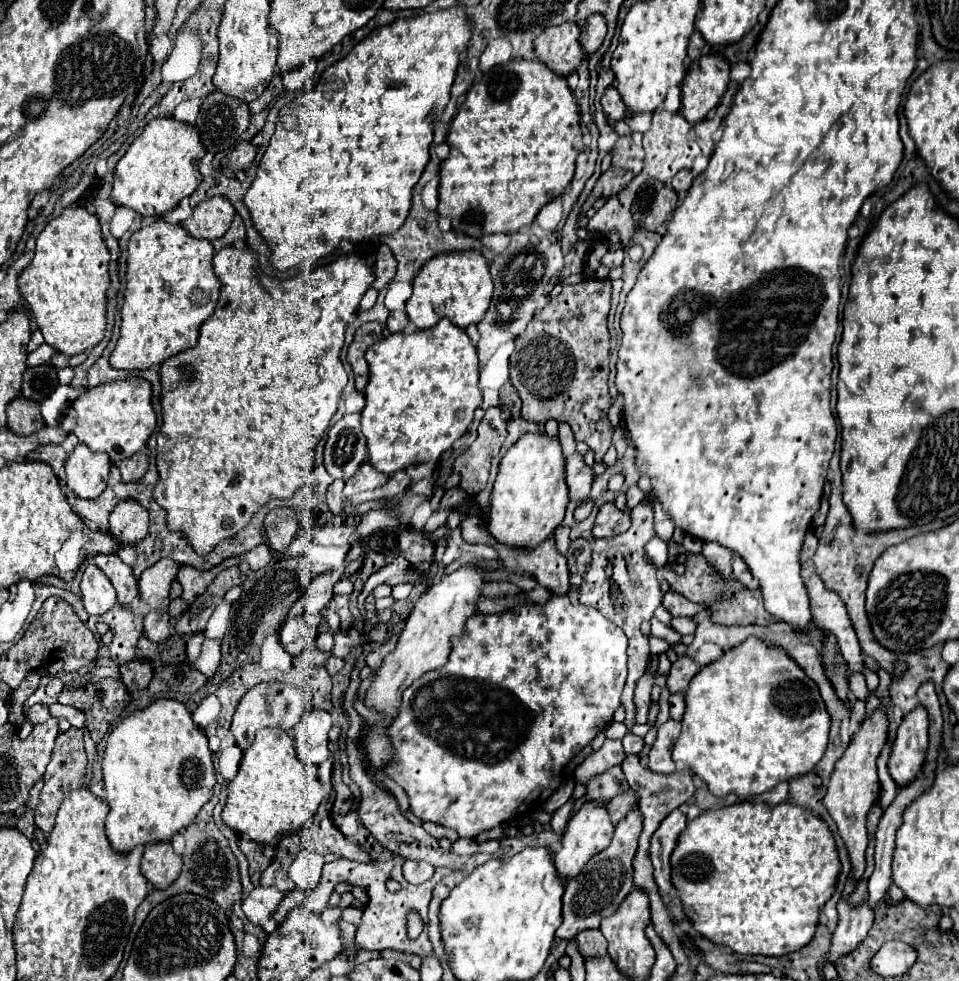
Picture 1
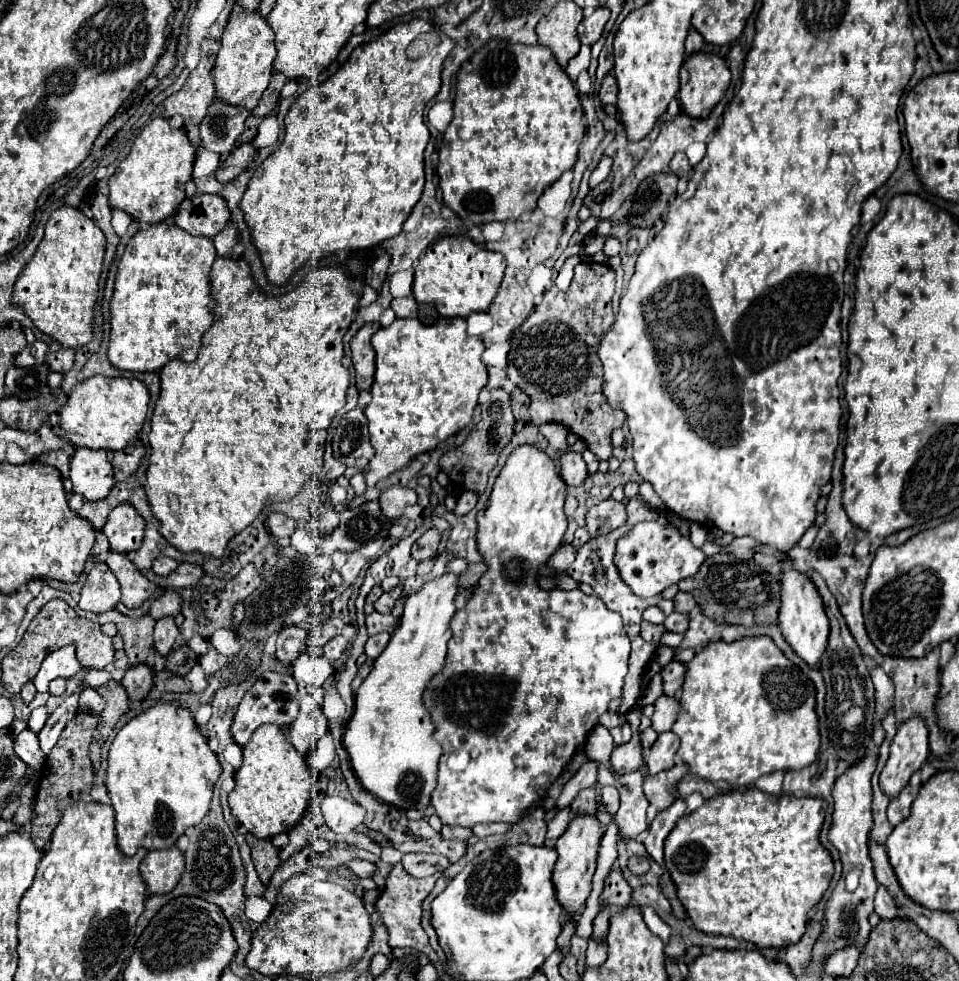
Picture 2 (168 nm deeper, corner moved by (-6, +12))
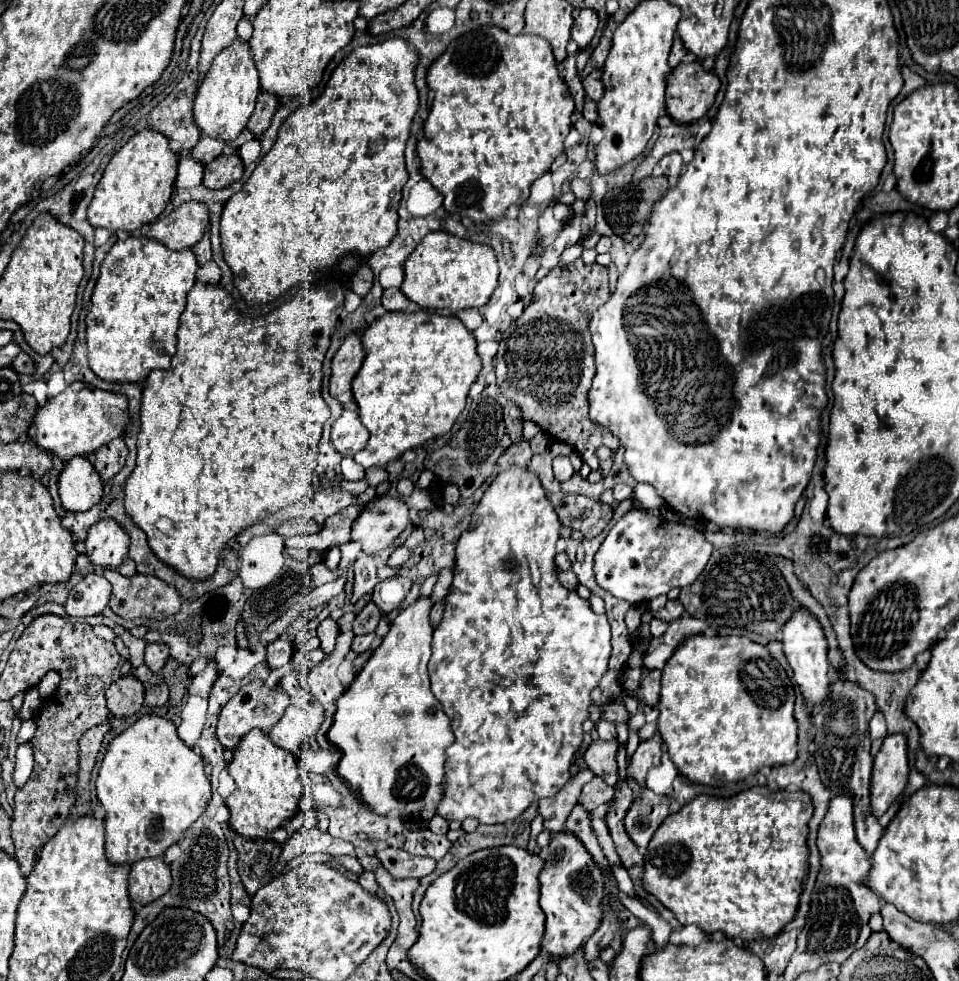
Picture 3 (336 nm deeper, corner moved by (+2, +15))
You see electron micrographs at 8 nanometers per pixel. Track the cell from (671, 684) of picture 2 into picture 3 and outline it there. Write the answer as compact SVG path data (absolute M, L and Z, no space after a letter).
M653 669L641 683L641 697L647 705L655 707L659 703L659 693L661 693L661 671Z

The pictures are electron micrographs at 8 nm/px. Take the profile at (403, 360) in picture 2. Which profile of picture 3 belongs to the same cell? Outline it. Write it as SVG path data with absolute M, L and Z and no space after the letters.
M427 311L385 313L365 329L363 347L365 361L353 379L353 395L359 405L361 423L369 429L369 443L355 455L355 463L369 469L385 467L387 463L399 459L407 449L415 449L427 439L445 435L465 409L469 387L481 369L481 359L475 351L477 341L473 333L467 331L455 315L439 315Z

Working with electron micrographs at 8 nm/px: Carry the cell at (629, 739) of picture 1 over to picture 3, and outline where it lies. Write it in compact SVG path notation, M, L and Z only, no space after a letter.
M601 719L601 721L597 723L597 733L599 733L599 739L617 739L615 723L605 721L605 719Z

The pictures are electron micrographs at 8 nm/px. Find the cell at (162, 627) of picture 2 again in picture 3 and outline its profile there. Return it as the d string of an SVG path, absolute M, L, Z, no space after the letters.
M147 643L145 647L145 665L151 671L161 671L169 657L169 647L165 643Z

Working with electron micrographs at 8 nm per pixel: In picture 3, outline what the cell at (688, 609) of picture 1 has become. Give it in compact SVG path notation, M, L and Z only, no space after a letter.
M673 599L673 601L667 601L667 605L661 609L661 611L657 611L657 613L653 613L653 617L659 617L659 619L665 619L665 621L673 621L673 619L677 619L677 617L681 617L683 615L683 605L677 601L677 599Z

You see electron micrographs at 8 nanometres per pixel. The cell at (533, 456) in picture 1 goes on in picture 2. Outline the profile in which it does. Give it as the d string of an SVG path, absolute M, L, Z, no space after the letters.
M519 446L513 450L509 456L507 464L503 466L501 474L495 480L493 492L489 496L487 508L483 510L481 516L477 516L477 548L479 554L483 556L483 564L487 566L487 572L481 576L481 580L473 586L471 598L461 608L453 620L451 620L451 640L449 640L449 650L445 658L445 668L439 678L433 678L427 692L425 692L425 704L427 710L431 712L433 724L437 724L435 738L443 744L443 758L439 762L439 784L433 792L433 808L435 814L441 818L443 824L447 826L465 826L471 828L475 824L483 822L505 822L505 824L517 824L527 810L537 806L545 796L547 788L559 778L563 768L569 764L573 758L575 750L587 740L589 730L599 722L599 716L607 712L607 706L613 698L621 696L623 690L623 680L627 674L627 662L629 662L629 640L627 634L623 632L623 622L621 616L611 612L603 600L597 596L587 596L580 589L551 590L545 592L537 584L539 568L547 564L547 560L555 554L555 550L563 544L563 536L567 530L567 516L563 512L565 504L565 492L567 486L563 484L559 476L559 464L549 458L545 452L537 450L535 446Z

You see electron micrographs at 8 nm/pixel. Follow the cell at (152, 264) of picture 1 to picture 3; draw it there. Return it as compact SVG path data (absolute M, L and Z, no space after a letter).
M131 235L129 239L117 241L111 247L105 261L101 263L101 275L99 275L95 291L91 295L91 307L89 307L89 313L87 313L87 359L89 359L89 367L93 369L95 375L99 375L105 381L143 381L149 375L149 371L167 369L171 365L171 359L175 355L175 345L177 345L177 329L181 325L179 317L185 309L187 293L195 285L197 269L199 269L199 265L197 265L197 255L193 253L193 249L173 251L173 249L167 249L167 245L159 245L159 241L151 241L151 237L145 237L145 235Z

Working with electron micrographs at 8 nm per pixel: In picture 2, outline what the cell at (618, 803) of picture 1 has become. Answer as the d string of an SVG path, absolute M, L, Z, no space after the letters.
M603 786L603 788L601 788L601 802L603 802L603 806L607 808L607 812L609 812L611 816L615 816L615 812L619 810L619 792L617 792L617 788Z

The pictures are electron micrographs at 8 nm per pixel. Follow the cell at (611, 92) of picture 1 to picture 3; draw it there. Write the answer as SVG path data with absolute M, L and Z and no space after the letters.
M593 71L583 79L583 87L587 97L591 97L593 101L599 101L603 97L603 81L601 81L601 71Z

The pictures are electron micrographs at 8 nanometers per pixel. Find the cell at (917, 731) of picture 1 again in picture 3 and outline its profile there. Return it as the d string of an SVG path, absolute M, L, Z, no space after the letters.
M887 735L873 763L871 807L881 817L889 805L903 793L909 777L907 739L903 735Z

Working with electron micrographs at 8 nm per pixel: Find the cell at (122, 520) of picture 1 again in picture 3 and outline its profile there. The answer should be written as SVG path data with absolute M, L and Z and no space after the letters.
M107 519L89 527L85 545L95 569L117 569L127 557L129 537L117 521Z

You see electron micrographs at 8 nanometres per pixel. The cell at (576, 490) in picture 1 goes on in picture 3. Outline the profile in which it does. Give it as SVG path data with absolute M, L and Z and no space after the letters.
M563 455L553 459L553 471L555 471L555 479L557 479L557 481L567 481L567 479L571 479L571 475L575 473L569 457L563 457Z

